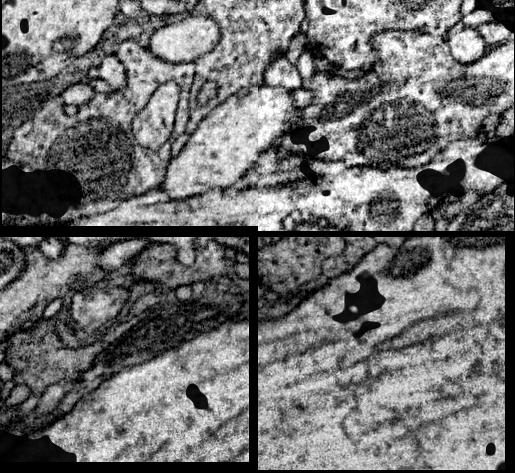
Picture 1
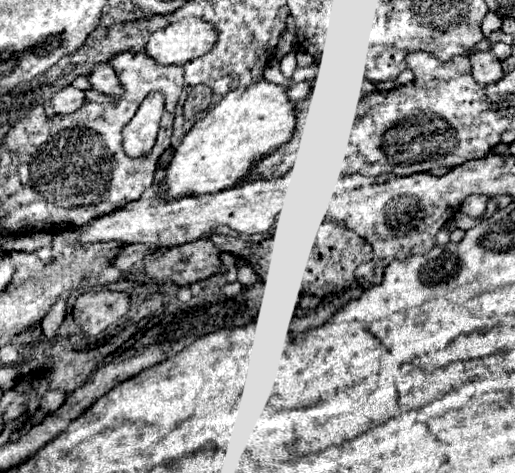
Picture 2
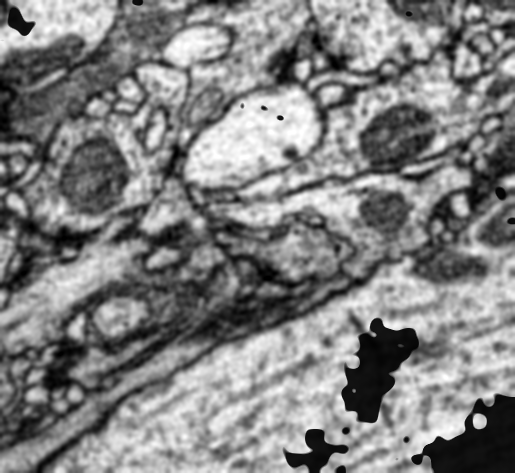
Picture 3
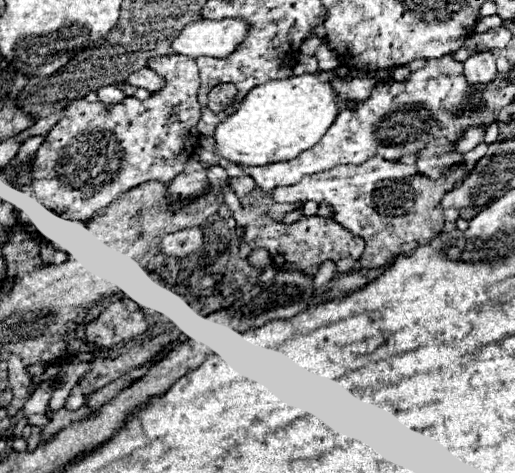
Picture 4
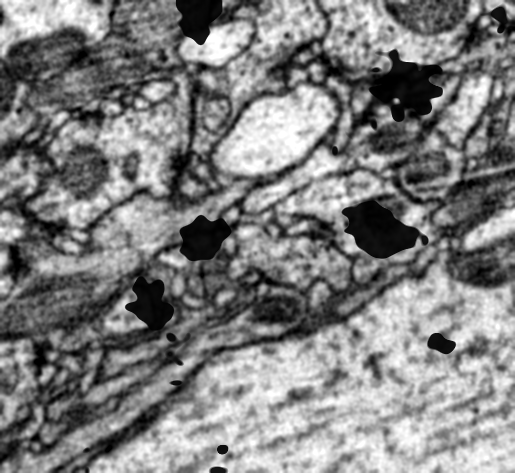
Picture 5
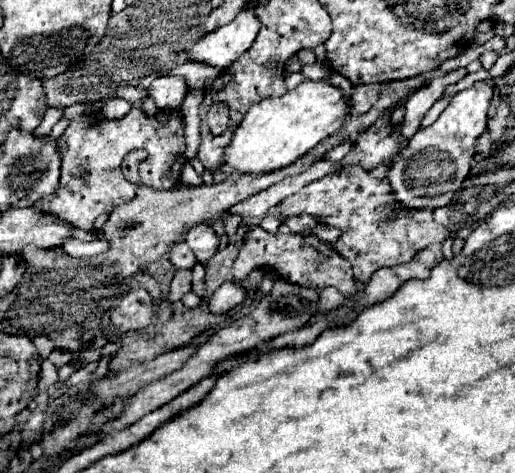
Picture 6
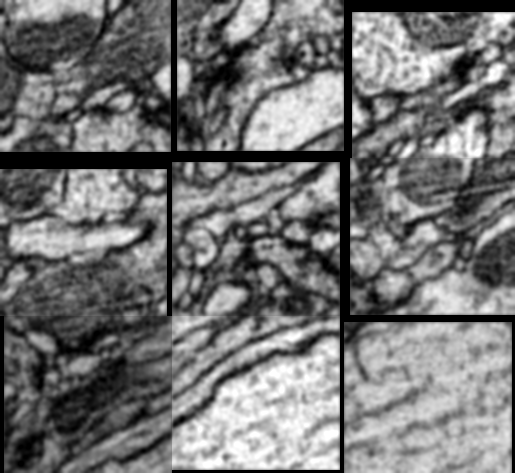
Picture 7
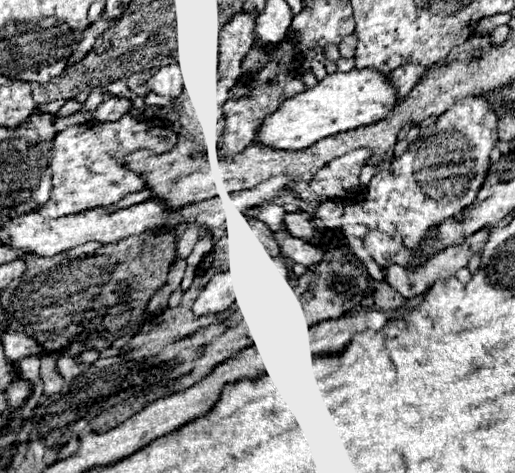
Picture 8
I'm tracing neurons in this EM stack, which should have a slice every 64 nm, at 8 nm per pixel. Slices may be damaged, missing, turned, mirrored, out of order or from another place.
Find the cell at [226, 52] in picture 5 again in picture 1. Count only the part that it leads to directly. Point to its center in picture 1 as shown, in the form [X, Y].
[184, 42]

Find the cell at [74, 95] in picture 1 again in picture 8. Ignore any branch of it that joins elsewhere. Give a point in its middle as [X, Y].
[115, 108]

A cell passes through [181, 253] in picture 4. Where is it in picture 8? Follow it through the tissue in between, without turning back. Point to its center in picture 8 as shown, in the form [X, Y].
[186, 243]

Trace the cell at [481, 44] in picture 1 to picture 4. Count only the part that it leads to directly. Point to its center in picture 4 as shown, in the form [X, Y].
[480, 69]

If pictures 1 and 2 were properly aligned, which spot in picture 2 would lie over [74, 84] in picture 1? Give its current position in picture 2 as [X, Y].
[56, 90]

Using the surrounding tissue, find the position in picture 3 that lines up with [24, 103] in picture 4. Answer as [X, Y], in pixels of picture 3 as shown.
[29, 116]

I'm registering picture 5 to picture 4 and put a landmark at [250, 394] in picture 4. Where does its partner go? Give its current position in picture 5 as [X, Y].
[259, 380]

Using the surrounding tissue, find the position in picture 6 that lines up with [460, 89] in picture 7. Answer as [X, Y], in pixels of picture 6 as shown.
[453, 74]

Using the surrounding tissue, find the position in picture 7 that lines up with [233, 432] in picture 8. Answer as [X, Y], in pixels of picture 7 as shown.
[229, 434]

